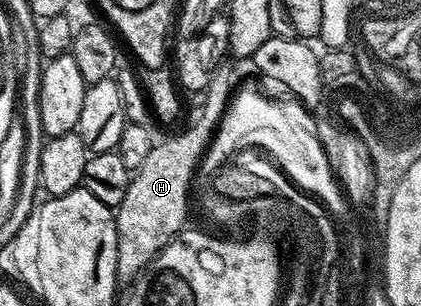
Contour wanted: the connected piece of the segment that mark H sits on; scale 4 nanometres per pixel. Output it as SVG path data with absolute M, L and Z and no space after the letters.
M231 62L214 72L204 92L205 99L197 112L198 120L187 131L171 139L155 142L152 153L133 172L124 201L116 208L116 269L119 284L133 284L163 249L187 226L186 202L190 199L190 182L196 179L199 163L219 128L232 96L239 90L243 64Z

